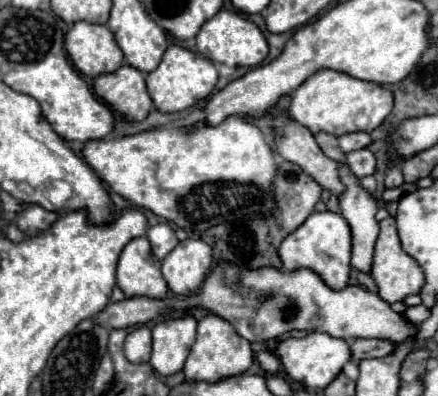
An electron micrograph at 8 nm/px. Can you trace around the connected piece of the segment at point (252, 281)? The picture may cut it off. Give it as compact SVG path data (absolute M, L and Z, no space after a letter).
M223 262L219 264L219 272L221 274L209 274L205 278L199 296L191 296L185 300L169 298L167 302L151 298L129 298L121 302L111 302L105 310L97 314L95 320L99 326L115 330L147 324L155 316L163 314L167 308L181 310L189 306L203 306L215 312L217 316L229 320L233 328L249 342L267 342L291 330L325 332L333 338L343 338L347 342L351 342L353 338L381 338L391 342L405 342L407 338L415 338L419 332L419 326L405 320L405 316L395 312L379 294L373 294L363 286L347 286L335 292L329 286L325 286L325 282L311 270L247 270Z

